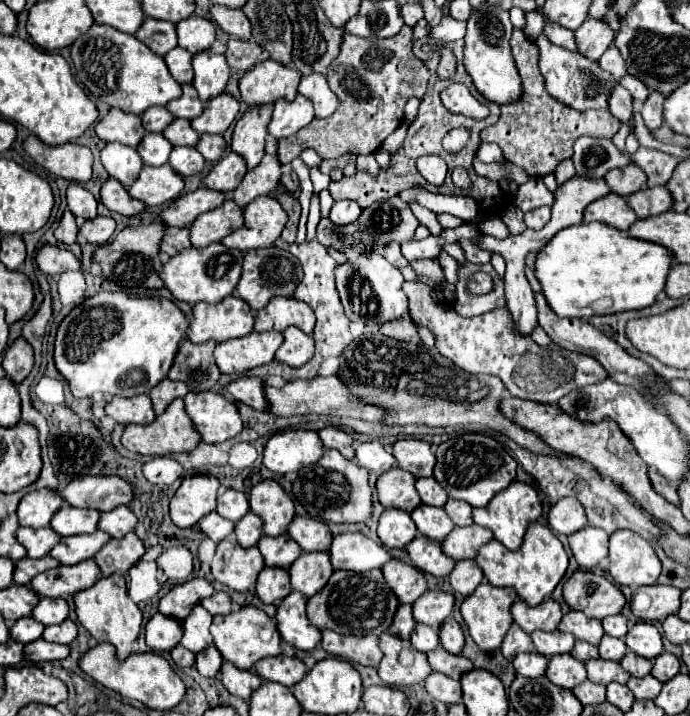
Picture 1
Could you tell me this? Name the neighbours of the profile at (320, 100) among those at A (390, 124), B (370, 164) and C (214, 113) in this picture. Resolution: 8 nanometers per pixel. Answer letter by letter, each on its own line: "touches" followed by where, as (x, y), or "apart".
A: touches (335, 95)
B: apart
C: apart

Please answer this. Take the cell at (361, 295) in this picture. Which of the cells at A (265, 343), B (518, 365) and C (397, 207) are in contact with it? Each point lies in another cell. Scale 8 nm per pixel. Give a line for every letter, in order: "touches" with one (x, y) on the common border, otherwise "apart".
A: apart
B: touches (406, 296)
C: touches (367, 252)

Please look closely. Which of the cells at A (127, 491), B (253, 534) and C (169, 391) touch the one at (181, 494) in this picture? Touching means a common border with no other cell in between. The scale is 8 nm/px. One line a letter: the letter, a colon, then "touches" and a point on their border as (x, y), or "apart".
A: apart
B: apart
C: apart

